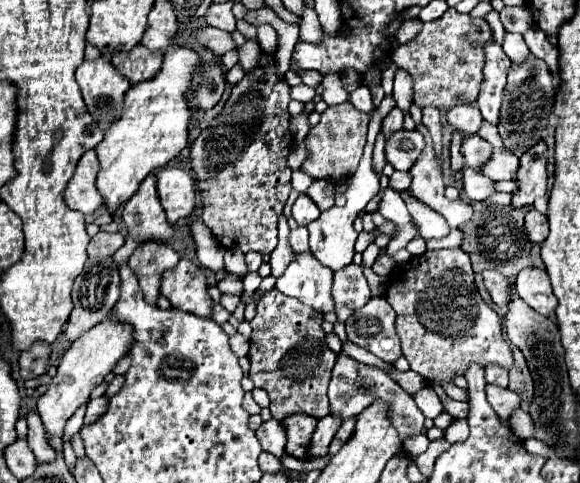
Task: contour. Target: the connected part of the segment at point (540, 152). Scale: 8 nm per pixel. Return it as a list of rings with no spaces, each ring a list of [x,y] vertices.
[[[539,140],[521,156],[521,166],[517,172],[517,192],[513,194],[513,208],[533,204],[547,192],[547,144]]]

